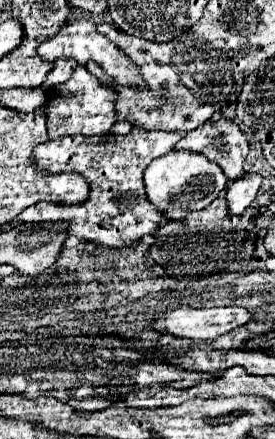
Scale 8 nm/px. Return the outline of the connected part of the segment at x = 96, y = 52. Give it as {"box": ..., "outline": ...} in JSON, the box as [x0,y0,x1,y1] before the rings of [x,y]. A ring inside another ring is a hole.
{"box":[38,16,142,86],"outline":[[[78,16],[76,20],[64,24],[62,30],[60,30],[54,38],[42,42],[40,48],[38,48],[38,54],[40,54],[44,60],[48,60],[48,62],[54,62],[54,60],[58,60],[58,58],[76,58],[78,64],[82,64],[82,66],[88,62],[88,58],[92,58],[92,60],[96,60],[96,62],[102,66],[102,70],[104,70],[108,76],[112,76],[112,78],[116,80],[116,84],[142,86],[140,70],[134,68],[132,60],[126,58],[114,44],[110,44],[110,40],[108,40],[106,36],[98,34],[96,24],[94,24],[92,20],[82,18],[82,16]]]}

